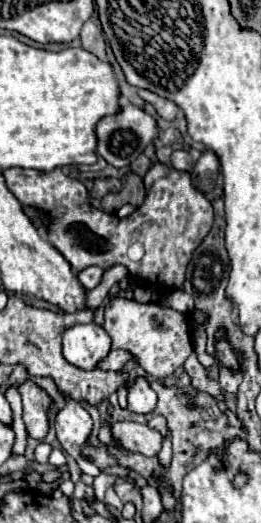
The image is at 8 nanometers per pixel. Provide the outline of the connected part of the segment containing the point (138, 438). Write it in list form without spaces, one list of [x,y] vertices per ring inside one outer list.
[[[115,422],[111,426],[111,432],[113,432],[113,438],[115,440],[121,440],[121,444],[131,450],[131,452],[139,452],[143,456],[157,456],[161,446],[163,446],[163,434],[149,428],[149,426],[143,426],[143,424],[137,424],[137,422]]]

